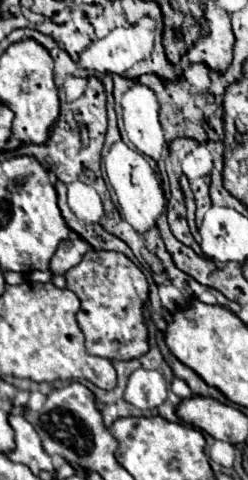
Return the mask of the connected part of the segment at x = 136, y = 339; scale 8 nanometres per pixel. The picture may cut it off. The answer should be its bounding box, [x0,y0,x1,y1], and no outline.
[66,250,150,360]

